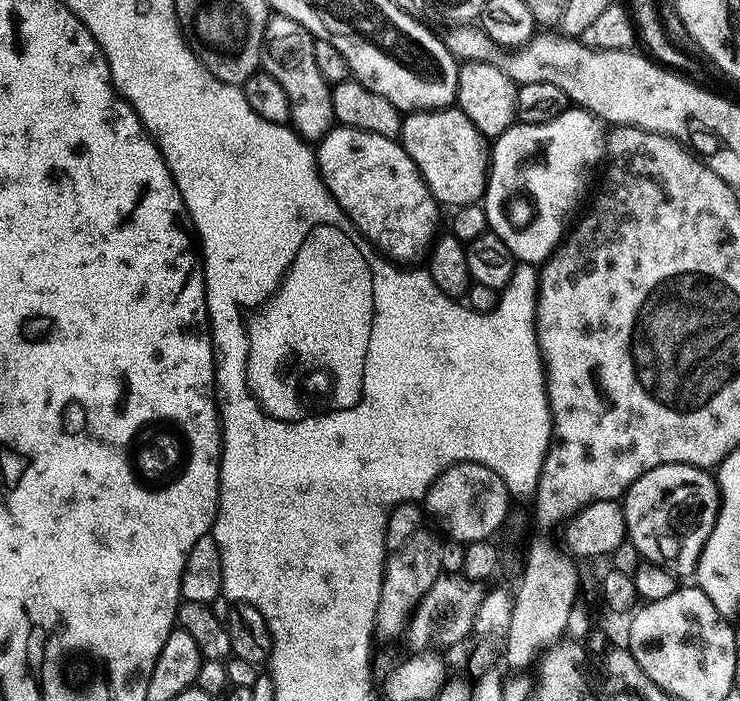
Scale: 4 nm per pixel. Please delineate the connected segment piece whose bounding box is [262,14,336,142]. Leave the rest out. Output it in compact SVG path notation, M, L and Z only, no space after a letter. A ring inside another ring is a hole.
M279 14L269 15L264 31L262 68L276 79L282 90L286 90L286 98L290 102L291 127L305 142L323 140L336 119L331 87L324 81L322 74L318 74L318 66L314 62L315 45L313 36L298 22L294 22L294 18Z

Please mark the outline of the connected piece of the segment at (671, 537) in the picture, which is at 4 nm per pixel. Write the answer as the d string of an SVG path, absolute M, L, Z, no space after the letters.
M663 464L654 466L631 484L622 497L626 536L637 548L639 555L647 563L658 564L669 570L675 569L676 560L680 564L691 565L700 555L700 549L716 525L716 514L720 511L718 484L707 471L693 464Z

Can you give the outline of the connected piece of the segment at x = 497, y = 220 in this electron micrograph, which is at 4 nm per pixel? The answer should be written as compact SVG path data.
M570 106L558 118L545 124L513 123L502 135L495 137L490 148L488 185L482 207L488 227L525 264L543 265L560 247L565 235L564 219L576 208L584 192L584 175L604 156L604 132L601 121L587 109Z

